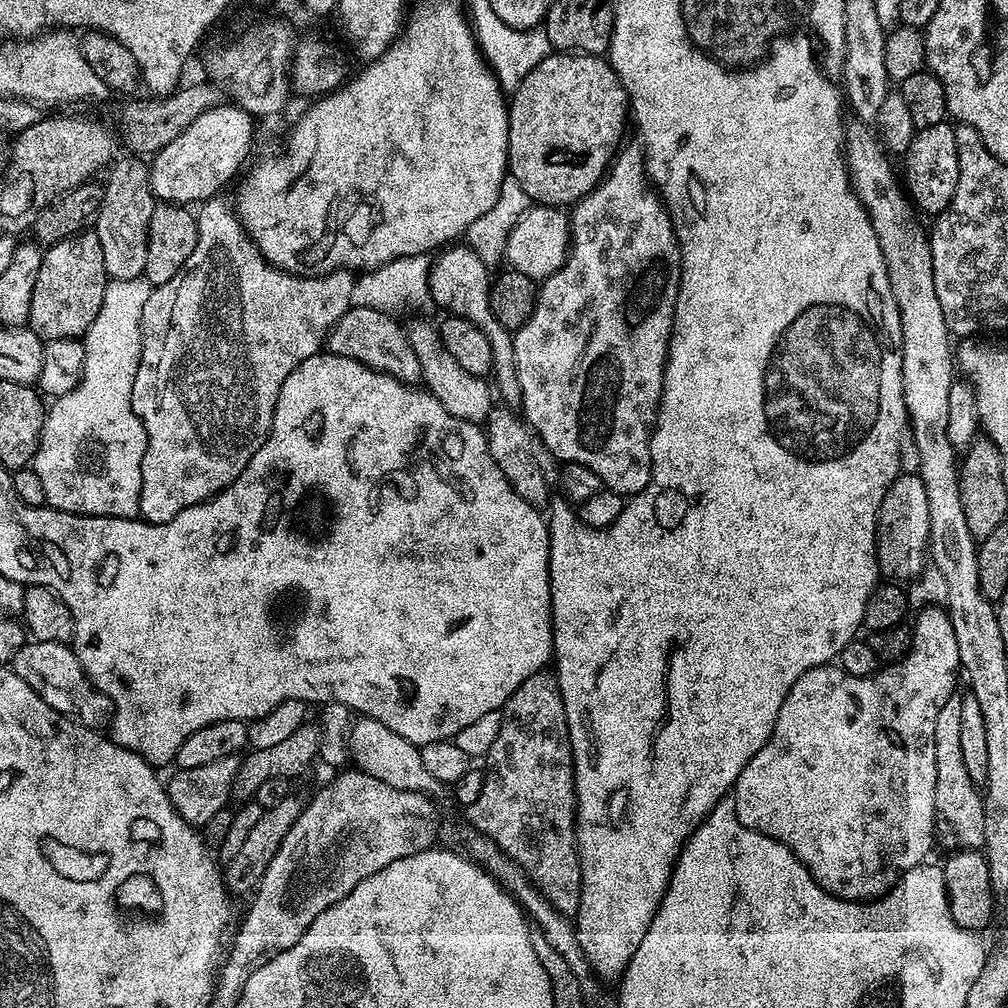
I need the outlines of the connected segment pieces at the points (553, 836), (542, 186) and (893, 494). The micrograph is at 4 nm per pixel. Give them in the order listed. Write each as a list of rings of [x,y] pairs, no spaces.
[[[548,670],[530,674],[530,678],[526,678],[526,682],[522,682],[522,686],[518,686],[518,690],[514,690],[514,694],[505,702],[502,711],[504,713],[502,730],[498,730],[498,738],[494,738],[494,746],[490,746],[486,757],[488,768],[485,767],[483,769],[484,785],[482,786],[482,794],[478,794],[478,802],[467,805],[467,823],[486,838],[493,840],[527,874],[532,885],[552,903],[557,912],[569,918],[575,917],[578,910],[578,902],[582,898],[580,855],[576,852],[576,784],[574,782],[574,770],[572,769],[572,747],[570,746],[570,734],[568,733],[568,723],[566,722],[566,710],[560,697],[560,687],[555,675]]]
[[[553,54],[547,56],[526,78],[522,78],[520,85],[514,89],[508,104],[508,176],[526,190],[529,201],[540,206],[571,206],[577,200],[581,200],[590,190],[596,188],[597,184],[604,179],[608,165],[612,162],[612,157],[616,155],[621,147],[622,139],[620,135],[624,132],[624,119],[627,121],[630,116],[630,105],[628,95],[618,78],[618,74],[613,70],[607,59],[596,54]]]
[[[901,474],[890,490],[886,490],[886,498],[882,498],[882,506],[876,516],[876,557],[881,577],[892,582],[908,582],[919,577],[929,552],[926,486],[919,475]]]

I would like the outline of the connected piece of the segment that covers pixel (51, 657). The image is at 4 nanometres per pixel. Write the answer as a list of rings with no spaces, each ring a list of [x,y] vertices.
[[[25,642],[16,651],[10,662],[11,670],[30,686],[30,690],[37,692],[55,712],[74,718],[76,723],[93,730],[99,729],[99,724],[107,725],[110,720],[110,705],[107,696],[96,689],[95,684],[84,673],[75,651],[68,644],[58,642]]]

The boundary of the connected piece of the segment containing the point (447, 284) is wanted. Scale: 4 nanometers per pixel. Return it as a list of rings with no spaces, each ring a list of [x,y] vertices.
[[[452,244],[445,247],[436,257],[429,267],[428,272],[428,291],[431,301],[435,302],[449,315],[466,318],[467,321],[474,323],[478,326],[486,338],[490,341],[491,360],[492,360],[492,380],[497,392],[497,395],[502,396],[501,400],[505,405],[516,406],[519,405],[521,400],[521,384],[518,382],[516,367],[514,366],[514,346],[513,346],[513,333],[506,327],[502,326],[494,317],[493,308],[490,306],[489,294],[491,292],[491,275],[488,265],[467,244]]]

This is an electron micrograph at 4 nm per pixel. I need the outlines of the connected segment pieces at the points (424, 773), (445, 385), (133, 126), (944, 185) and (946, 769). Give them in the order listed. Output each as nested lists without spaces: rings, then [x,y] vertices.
[[[367,718],[357,719],[353,723],[347,740],[348,750],[353,763],[356,762],[355,767],[359,771],[365,772],[368,776],[378,778],[378,782],[386,782],[386,786],[394,786],[394,790],[420,792],[429,798],[437,798],[436,796],[440,796],[443,792],[446,792],[445,785],[440,784],[438,778],[434,778],[434,774],[430,774],[430,770],[426,770],[426,762],[422,758],[420,748],[415,744],[411,744],[406,738],[402,738],[402,734],[394,734],[394,730],[382,726],[382,722]]]
[[[416,320],[412,325],[407,325],[406,335],[420,363],[423,387],[431,392],[434,398],[438,398],[438,402],[442,402],[442,406],[446,406],[446,410],[450,410],[454,418],[462,418],[471,424],[483,425],[494,406],[494,400],[492,400],[494,392],[489,381],[483,376],[475,376],[462,370],[462,366],[458,366],[458,362],[454,362],[454,358],[446,354],[446,348],[442,346],[435,323]]]
[[[211,82],[187,84],[177,88],[170,96],[132,100],[129,104],[121,106],[120,116],[124,119],[124,129],[119,129],[118,136],[123,147],[124,144],[128,147],[129,153],[155,154],[160,152],[166,146],[170,146],[170,142],[174,142],[174,138],[178,138],[178,134],[182,134],[182,130],[186,130],[186,126],[190,126],[190,122],[194,122],[198,114],[215,108],[221,103],[222,93],[216,84]]]
[[[945,122],[938,126],[919,129],[913,141],[910,142],[907,152],[903,154],[902,161],[904,161],[902,180],[906,185],[907,195],[921,213],[929,212],[929,217],[935,218],[952,205],[954,190],[958,186],[960,167],[958,166],[956,129],[951,123]]]
[[[954,694],[938,710],[938,719],[934,722],[934,810],[936,811],[936,831],[934,840],[937,845],[940,844],[947,850],[959,849],[983,849],[984,831],[986,830],[986,818],[984,817],[984,798],[981,789],[970,778],[966,771],[964,759],[962,759],[961,745],[962,731],[962,699],[959,695]]]

